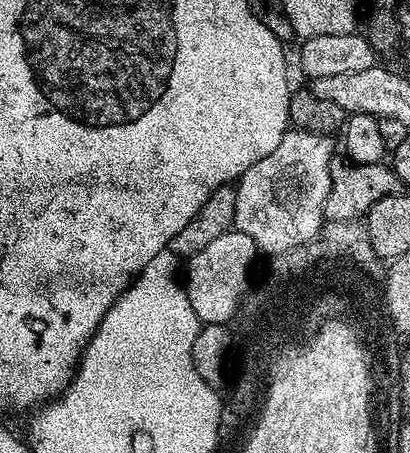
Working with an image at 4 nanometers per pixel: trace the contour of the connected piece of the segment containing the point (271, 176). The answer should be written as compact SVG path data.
M299 130L285 132L282 142L274 146L274 153L262 162L254 162L250 170L241 174L236 189L236 222L235 231L249 236L261 253L267 249L289 248L293 244L301 247L308 246L308 237L319 232L326 223L324 203L330 194L332 185L332 157L333 137L322 134L310 134Z

